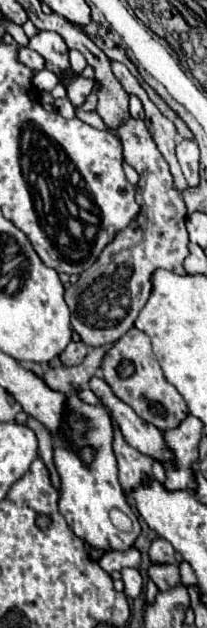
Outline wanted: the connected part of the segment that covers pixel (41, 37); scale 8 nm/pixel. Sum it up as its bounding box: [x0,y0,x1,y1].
[29,31,69,75]

